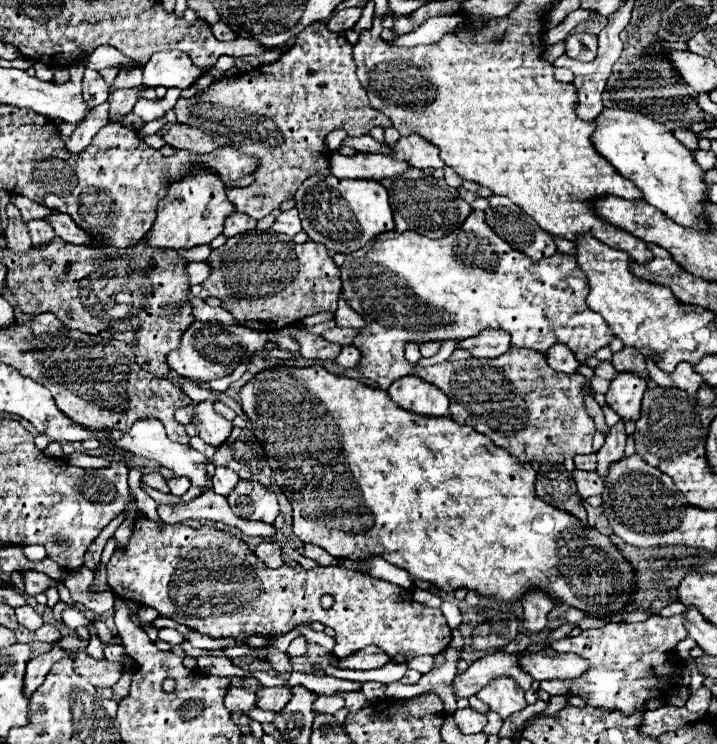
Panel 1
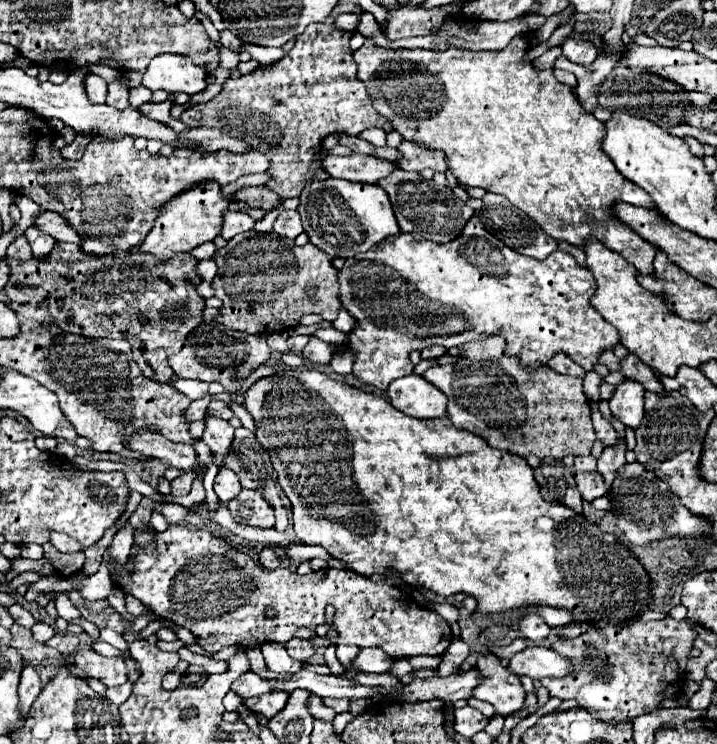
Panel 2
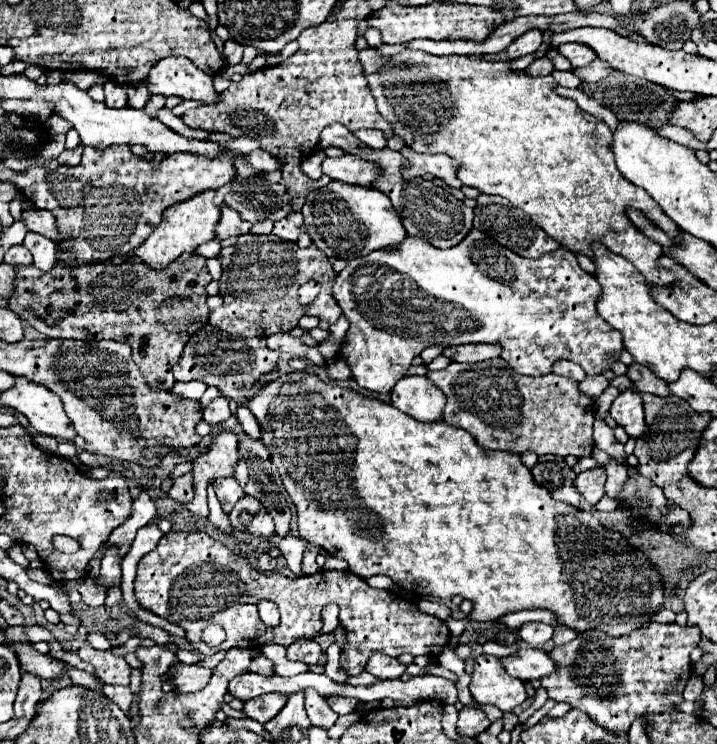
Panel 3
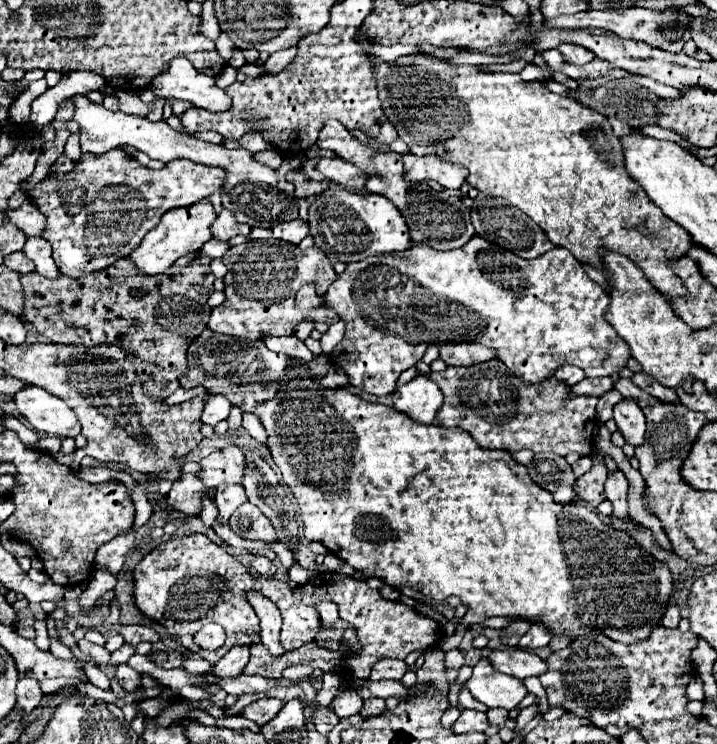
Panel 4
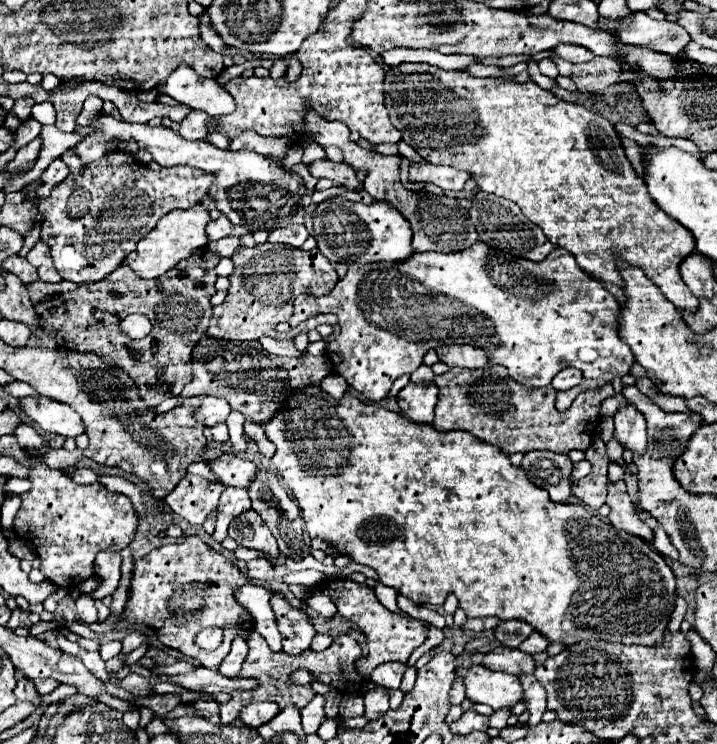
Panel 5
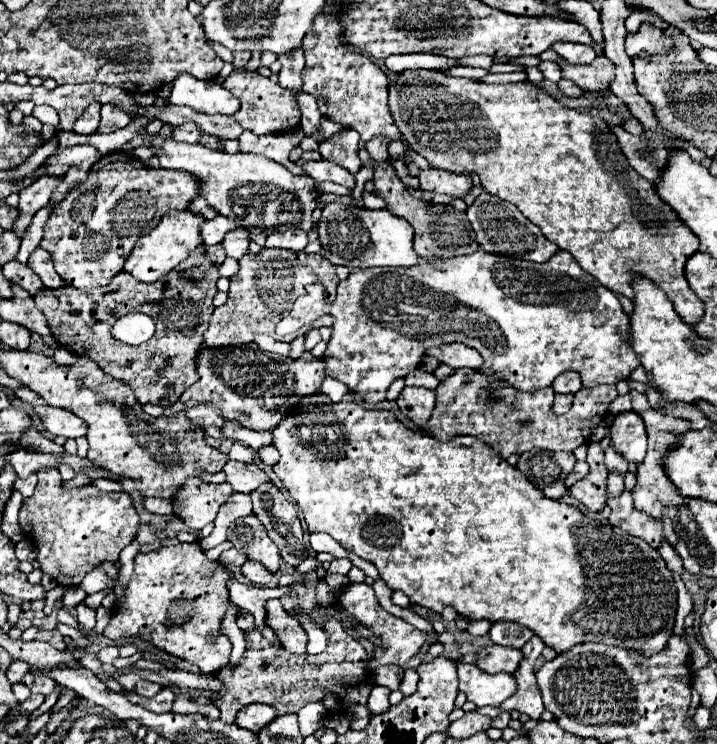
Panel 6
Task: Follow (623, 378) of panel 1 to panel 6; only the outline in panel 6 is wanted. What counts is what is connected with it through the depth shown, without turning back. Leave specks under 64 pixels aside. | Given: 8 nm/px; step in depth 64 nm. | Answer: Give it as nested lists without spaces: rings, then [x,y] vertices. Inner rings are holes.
[[[636,412],[618,414],[610,428],[610,442],[626,462],[640,464],[646,456],[646,428]]]

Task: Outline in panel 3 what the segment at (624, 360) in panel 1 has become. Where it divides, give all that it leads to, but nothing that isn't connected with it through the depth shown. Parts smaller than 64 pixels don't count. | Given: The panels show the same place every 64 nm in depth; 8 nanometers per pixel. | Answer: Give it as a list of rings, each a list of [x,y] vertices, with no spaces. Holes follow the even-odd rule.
[[[632,364],[628,368],[628,378],[634,382],[634,386],[640,392],[650,392],[650,394],[656,394],[656,396],[670,396],[672,394],[664,380],[660,380],[658,376],[654,376],[652,370],[648,370],[640,364]]]

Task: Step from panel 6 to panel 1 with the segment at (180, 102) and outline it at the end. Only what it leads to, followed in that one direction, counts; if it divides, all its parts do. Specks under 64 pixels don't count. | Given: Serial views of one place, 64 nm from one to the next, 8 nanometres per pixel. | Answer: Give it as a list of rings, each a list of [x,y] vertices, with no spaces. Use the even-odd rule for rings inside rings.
[[[180,50],[156,52],[144,66],[144,86],[148,88],[190,88],[202,76],[202,70]]]

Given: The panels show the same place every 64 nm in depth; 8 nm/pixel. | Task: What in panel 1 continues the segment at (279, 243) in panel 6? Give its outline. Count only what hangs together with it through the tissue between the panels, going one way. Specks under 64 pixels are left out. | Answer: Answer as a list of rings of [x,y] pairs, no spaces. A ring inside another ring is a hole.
[[[292,208],[292,210],[282,212],[282,214],[276,218],[276,222],[272,224],[272,230],[274,230],[274,232],[280,232],[280,234],[286,234],[286,236],[290,236],[290,238],[294,238],[294,236],[302,230],[298,210]]]

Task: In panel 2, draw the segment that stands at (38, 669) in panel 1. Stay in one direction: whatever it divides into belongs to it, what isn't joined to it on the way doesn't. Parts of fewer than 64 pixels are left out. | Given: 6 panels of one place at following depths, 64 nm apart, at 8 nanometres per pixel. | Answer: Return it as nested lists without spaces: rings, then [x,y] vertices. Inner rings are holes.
[[[34,666],[24,668],[22,680],[20,680],[20,690],[18,690],[18,696],[20,696],[20,712],[22,712],[24,720],[28,716],[28,708],[32,708],[34,698],[38,696],[40,690],[42,690],[42,684],[40,684],[40,676],[38,676],[38,668],[34,668]]]

